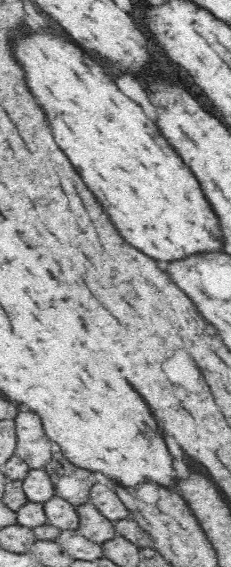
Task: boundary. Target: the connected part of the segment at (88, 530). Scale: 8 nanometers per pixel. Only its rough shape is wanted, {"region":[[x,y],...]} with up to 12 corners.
{"region":[[92,503],[78,505],[77,531],[99,545],[115,537],[113,521]]}

